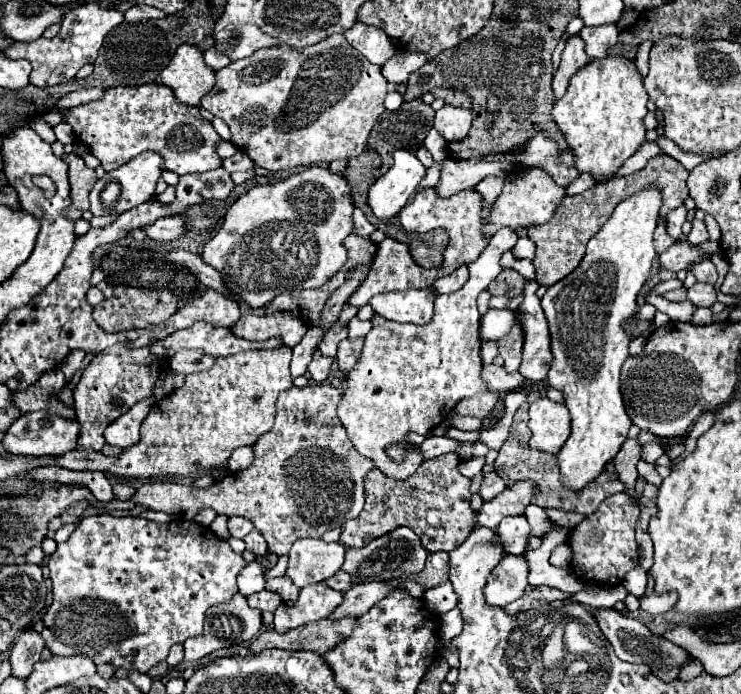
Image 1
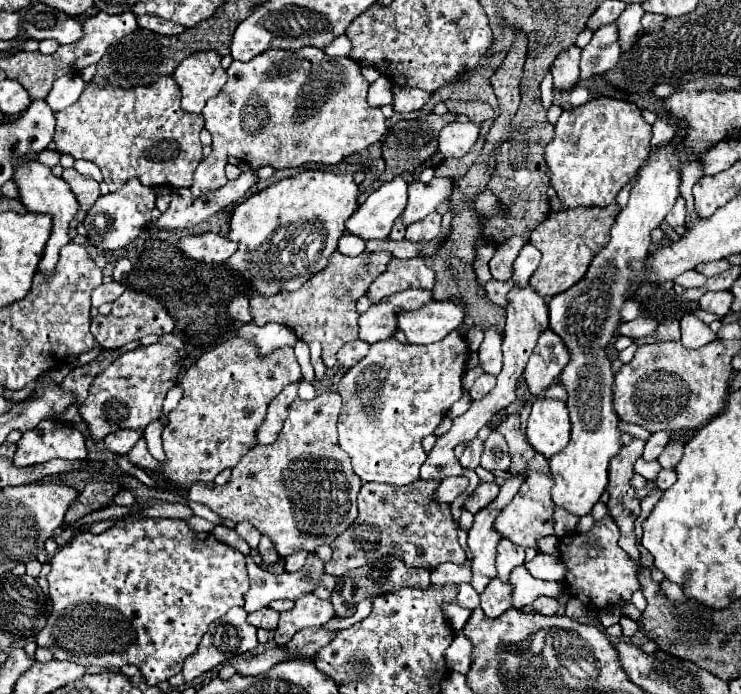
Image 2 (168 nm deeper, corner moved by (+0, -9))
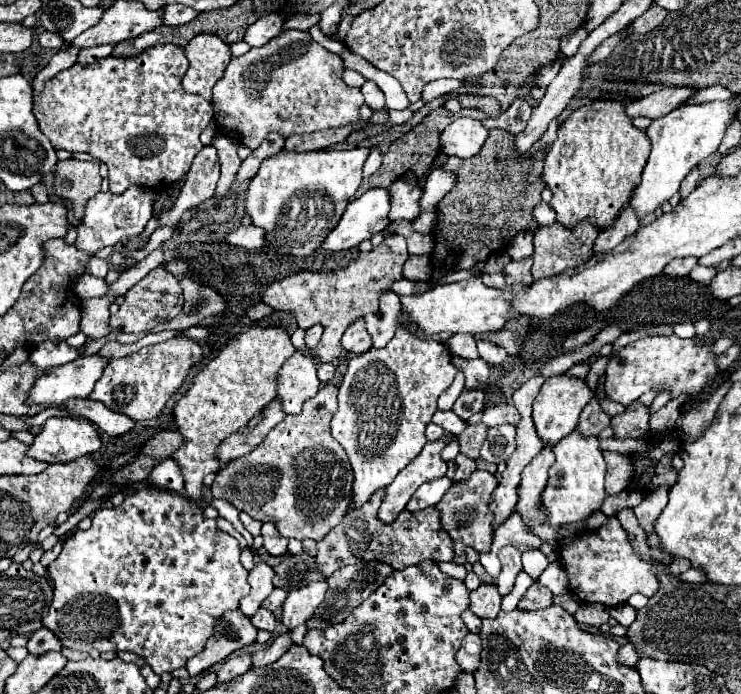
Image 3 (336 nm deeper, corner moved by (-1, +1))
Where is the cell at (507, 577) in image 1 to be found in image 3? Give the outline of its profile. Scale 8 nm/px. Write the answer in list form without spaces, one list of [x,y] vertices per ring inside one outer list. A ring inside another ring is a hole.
[[[481,584],[477,590],[471,592],[471,606],[479,618],[497,618],[501,612],[501,594],[497,584]]]

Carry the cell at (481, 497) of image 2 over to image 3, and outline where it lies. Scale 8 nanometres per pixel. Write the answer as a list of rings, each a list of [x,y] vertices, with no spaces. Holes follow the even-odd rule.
[[[475,470],[465,482],[457,482],[453,484],[447,494],[443,496],[443,500],[437,504],[439,512],[441,512],[441,520],[443,520],[443,528],[447,528],[449,536],[455,540],[455,562],[457,564],[465,564],[465,548],[471,546],[473,550],[481,552],[489,552],[491,548],[491,528],[487,528],[487,524],[483,524],[483,516],[487,516],[487,500],[491,500],[491,492],[497,488],[497,478],[493,474],[489,474],[487,470]],[[465,528],[465,532],[451,532],[451,530],[459,530]]]

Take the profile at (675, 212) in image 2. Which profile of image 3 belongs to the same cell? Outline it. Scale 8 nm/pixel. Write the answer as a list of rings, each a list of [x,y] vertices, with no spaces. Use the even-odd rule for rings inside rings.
[[[695,168],[683,182],[681,182],[681,188],[679,188],[679,194],[681,194],[681,200],[685,200],[695,188],[697,188],[697,180],[699,180],[699,168]]]

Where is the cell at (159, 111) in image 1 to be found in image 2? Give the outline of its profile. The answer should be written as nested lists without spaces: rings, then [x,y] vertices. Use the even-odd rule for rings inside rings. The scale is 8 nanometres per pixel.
[[[172,76],[158,78],[150,86],[136,86],[134,90],[126,90],[120,86],[98,86],[88,82],[78,102],[72,106],[54,112],[56,116],[56,132],[52,142],[56,144],[56,152],[70,154],[74,160],[90,160],[94,162],[108,184],[110,192],[116,192],[130,178],[138,178],[144,186],[172,186],[172,188],[188,188],[194,178],[194,170],[202,160],[202,144],[200,132],[204,128],[204,118],[200,114],[190,114],[180,108],[180,90],[178,82]]]

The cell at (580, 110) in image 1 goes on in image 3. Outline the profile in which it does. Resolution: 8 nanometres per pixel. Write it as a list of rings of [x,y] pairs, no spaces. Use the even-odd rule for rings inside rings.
[[[595,100],[587,106],[577,108],[557,130],[557,138],[547,150],[543,180],[553,190],[553,200],[549,202],[557,214],[557,222],[565,226],[575,226],[583,218],[591,218],[597,228],[607,228],[617,218],[619,210],[627,206],[627,198],[631,196],[631,188],[639,184],[639,172],[643,172],[643,164],[647,162],[651,150],[651,142],[645,130],[633,126],[631,116],[625,110],[625,104],[619,100]]]

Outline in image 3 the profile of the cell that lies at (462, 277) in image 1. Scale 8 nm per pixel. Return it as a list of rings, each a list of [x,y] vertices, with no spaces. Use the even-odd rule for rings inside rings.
[[[387,290],[379,296],[379,310],[377,314],[373,316],[371,314],[365,314],[363,320],[365,320],[365,326],[373,338],[373,346],[377,348],[383,348],[393,336],[395,332],[399,330],[401,322],[399,322],[399,314],[401,314],[401,300],[399,300],[399,294]]]

